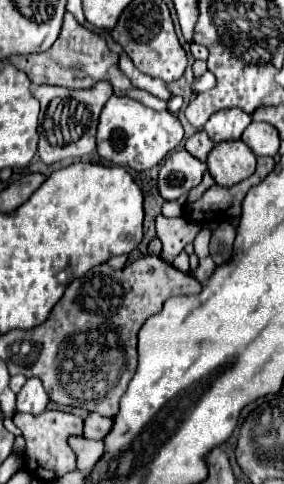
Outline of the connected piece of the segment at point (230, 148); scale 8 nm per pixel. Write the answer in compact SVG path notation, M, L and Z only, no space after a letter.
M240 139L222 141L208 153L208 173L222 187L232 187L250 177L256 169L256 157Z

